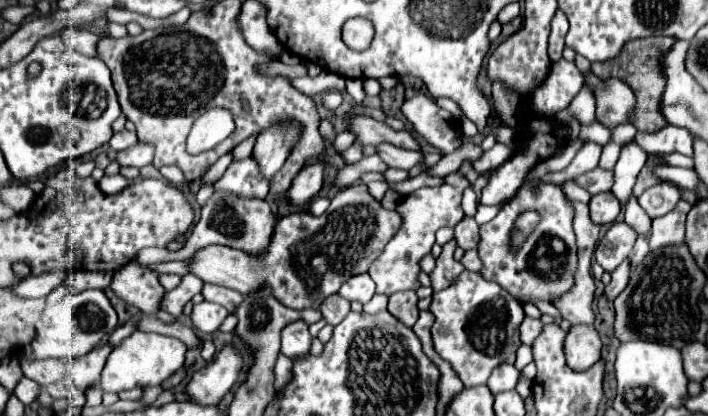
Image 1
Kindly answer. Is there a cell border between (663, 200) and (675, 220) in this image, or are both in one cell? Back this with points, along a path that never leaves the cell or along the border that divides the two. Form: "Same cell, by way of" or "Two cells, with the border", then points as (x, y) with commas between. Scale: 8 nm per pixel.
Two cells, with the border (652, 220), (656, 219), (657, 217), (665, 215), (665, 213), (668, 213), (681, 200)

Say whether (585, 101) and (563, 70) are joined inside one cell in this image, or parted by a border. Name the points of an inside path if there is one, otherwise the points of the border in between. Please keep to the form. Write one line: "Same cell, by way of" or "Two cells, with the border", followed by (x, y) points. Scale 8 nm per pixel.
Two cells, with the border (557, 116), (561, 111), (567, 110), (567, 107), (570, 107), (571, 101), (573, 101), (573, 99), (579, 94), (579, 91), (585, 85)

